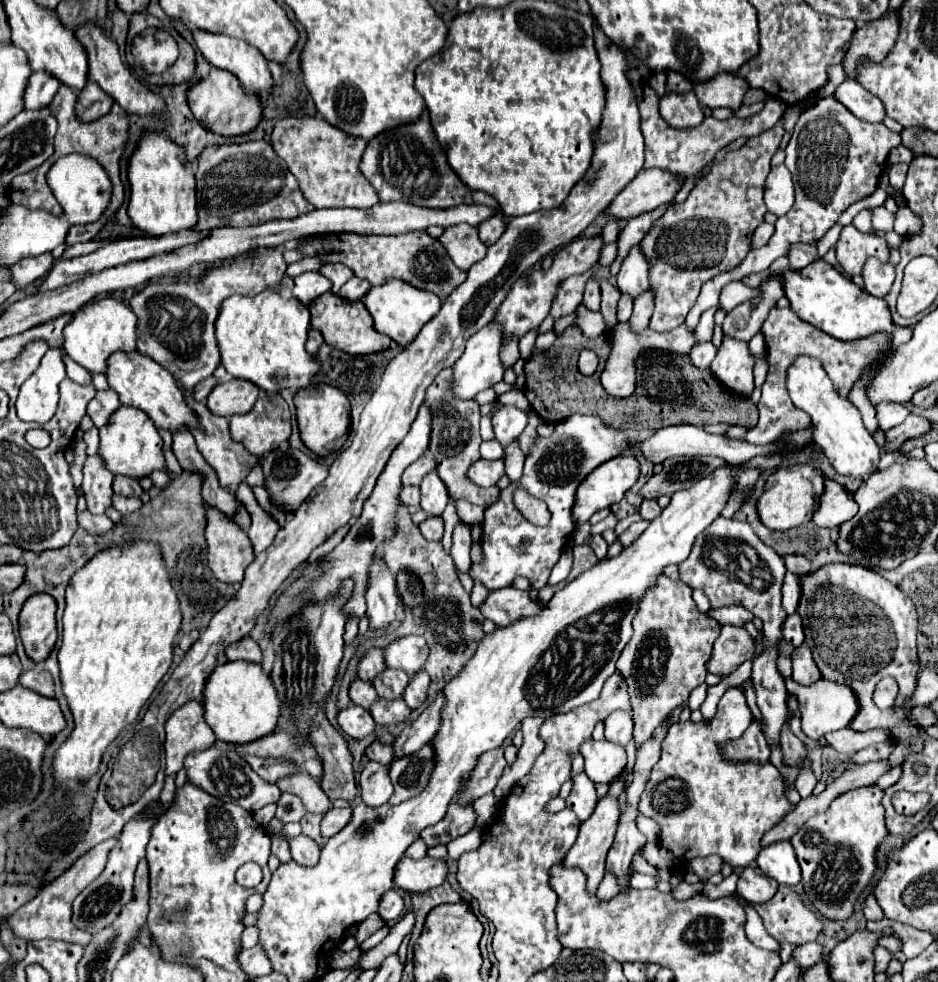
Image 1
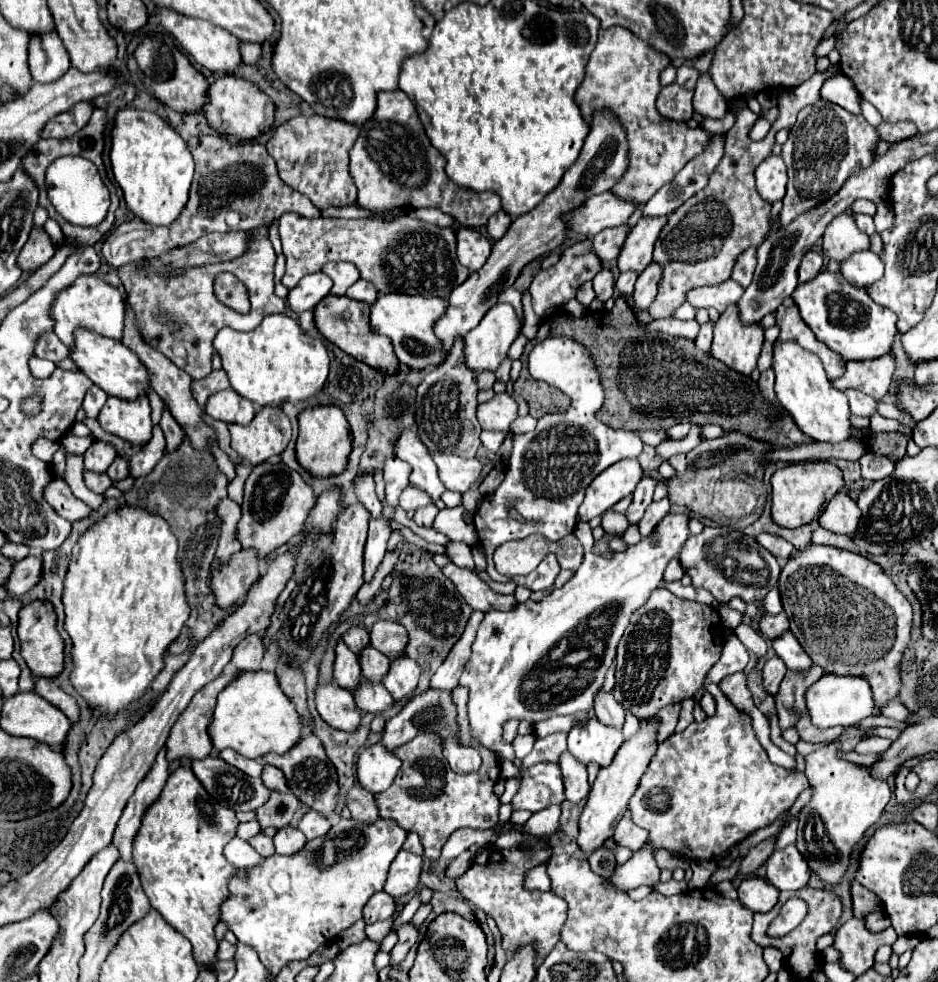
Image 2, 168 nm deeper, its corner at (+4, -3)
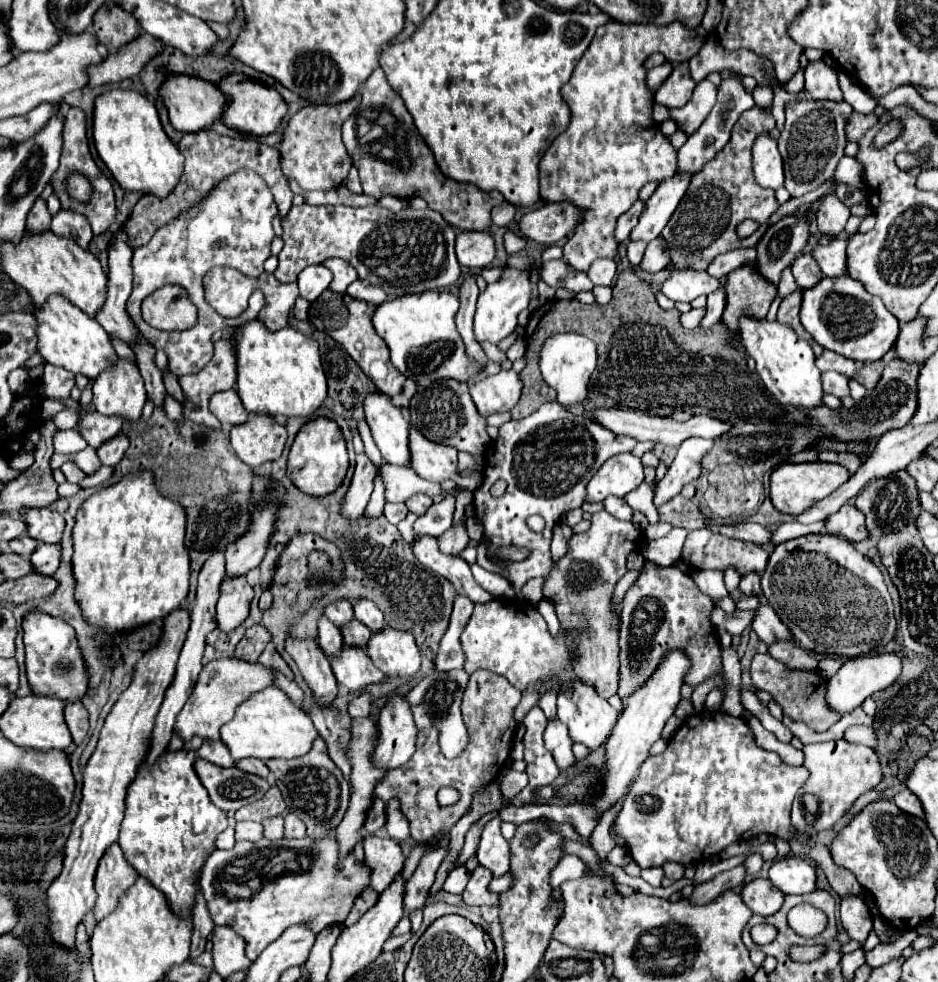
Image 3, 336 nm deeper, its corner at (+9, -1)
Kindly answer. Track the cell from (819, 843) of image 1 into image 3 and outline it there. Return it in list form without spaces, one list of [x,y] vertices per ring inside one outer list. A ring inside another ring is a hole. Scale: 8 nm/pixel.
[[[829,740],[823,744],[803,746],[805,762],[803,766],[809,770],[809,780],[797,792],[791,810],[791,822],[797,830],[807,834],[817,834],[821,830],[829,830],[839,822],[853,802],[881,782],[881,766],[877,754],[869,746],[857,746],[847,740]]]

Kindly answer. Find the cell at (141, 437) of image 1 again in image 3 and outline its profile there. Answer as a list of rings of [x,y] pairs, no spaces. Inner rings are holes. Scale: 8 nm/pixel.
[[[117,358],[109,370],[103,370],[93,384],[93,408],[101,414],[117,414],[127,420],[141,418],[147,400],[141,374],[127,358]]]

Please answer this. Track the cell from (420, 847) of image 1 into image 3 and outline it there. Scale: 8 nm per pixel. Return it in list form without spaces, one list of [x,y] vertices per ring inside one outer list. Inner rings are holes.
[[[393,798],[387,804],[387,832],[397,842],[403,842],[409,838],[409,822],[405,816],[401,816],[401,806],[397,798]]]

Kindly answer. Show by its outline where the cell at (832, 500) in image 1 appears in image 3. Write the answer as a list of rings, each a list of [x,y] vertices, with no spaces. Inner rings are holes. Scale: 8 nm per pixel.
[[[845,504],[839,512],[831,514],[825,522],[825,528],[829,534],[843,536],[849,542],[861,542],[869,538],[869,532],[865,526],[865,514],[861,514],[861,510],[857,510],[851,504]]]

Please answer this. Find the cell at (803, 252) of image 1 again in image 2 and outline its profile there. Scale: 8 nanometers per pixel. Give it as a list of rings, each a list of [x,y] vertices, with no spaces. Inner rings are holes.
[[[812,250],[806,252],[806,256],[802,258],[802,264],[798,268],[798,280],[800,282],[812,280],[822,270],[822,264],[824,264],[824,258],[818,252],[812,252]]]

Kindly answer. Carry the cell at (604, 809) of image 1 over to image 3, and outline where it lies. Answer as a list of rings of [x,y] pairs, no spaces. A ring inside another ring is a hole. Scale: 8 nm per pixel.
[[[669,650],[669,654],[665,654],[665,658],[661,660],[661,666],[657,666],[657,670],[645,682],[645,686],[641,686],[641,690],[635,690],[627,698],[625,708],[617,720],[617,726],[613,728],[613,734],[609,736],[609,742],[607,742],[605,790],[603,790],[603,796],[595,802],[601,814],[629,792],[631,782],[639,774],[639,766],[649,756],[649,748],[661,738],[663,726],[673,716],[681,700],[681,686],[685,684],[685,674],[689,666],[691,662],[687,654],[681,654],[681,650]]]

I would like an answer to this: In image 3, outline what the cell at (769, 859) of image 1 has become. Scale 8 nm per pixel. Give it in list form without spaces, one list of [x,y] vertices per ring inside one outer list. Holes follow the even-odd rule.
[[[787,856],[775,860],[769,870],[769,880],[783,894],[807,894],[817,890],[815,866],[799,856]]]

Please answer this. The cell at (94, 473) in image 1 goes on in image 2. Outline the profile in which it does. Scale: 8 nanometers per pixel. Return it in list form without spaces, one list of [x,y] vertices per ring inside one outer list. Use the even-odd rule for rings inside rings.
[[[100,440],[92,442],[92,446],[84,452],[84,470],[90,472],[106,472],[106,468],[114,462],[116,450]]]

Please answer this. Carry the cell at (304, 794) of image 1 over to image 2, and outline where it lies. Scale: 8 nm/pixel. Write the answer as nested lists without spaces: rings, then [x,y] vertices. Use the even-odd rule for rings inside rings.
[[[264,766],[264,772],[262,772],[262,782],[266,784],[268,790],[276,790],[276,792],[290,792],[290,788],[286,788],[286,778],[282,776],[282,772],[278,772],[278,768],[274,766]]]

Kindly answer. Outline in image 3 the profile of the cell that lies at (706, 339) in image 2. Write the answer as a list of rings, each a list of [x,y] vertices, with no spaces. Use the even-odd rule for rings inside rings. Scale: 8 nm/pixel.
[[[727,276],[719,280],[721,282],[721,290],[713,292],[707,296],[707,314],[701,322],[703,328],[709,328],[713,324],[717,324],[721,320],[721,314],[725,310],[725,302],[727,302],[727,294],[725,294],[725,284],[727,284]]]

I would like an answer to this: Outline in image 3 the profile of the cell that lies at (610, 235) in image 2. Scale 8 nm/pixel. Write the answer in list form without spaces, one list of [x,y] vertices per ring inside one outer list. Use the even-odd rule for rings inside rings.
[[[637,200],[619,220],[617,220],[617,228],[615,228],[615,238],[617,242],[625,242],[633,230],[633,226],[639,222],[641,210],[645,210],[645,202]]]

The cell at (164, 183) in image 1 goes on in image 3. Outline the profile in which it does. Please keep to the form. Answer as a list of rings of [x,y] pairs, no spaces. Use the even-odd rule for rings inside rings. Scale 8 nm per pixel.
[[[109,90],[95,98],[93,110],[93,142],[97,154],[111,170],[113,178],[125,192],[169,194],[183,170],[185,158],[167,138],[155,104],[137,90]]]

